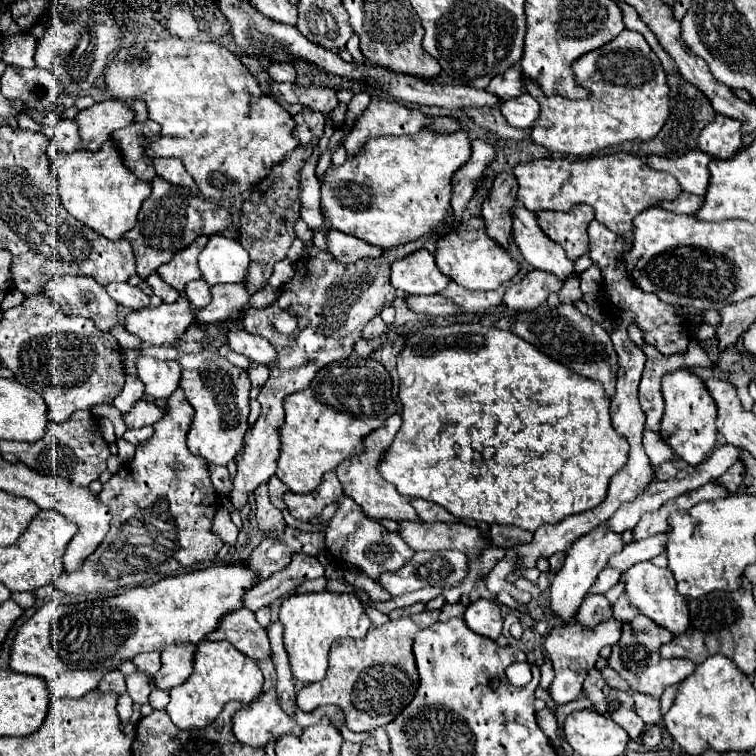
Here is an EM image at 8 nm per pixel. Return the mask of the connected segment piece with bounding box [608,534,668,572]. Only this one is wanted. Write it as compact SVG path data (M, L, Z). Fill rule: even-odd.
M654 534L650 538L644 538L642 542L632 542L628 546L624 546L624 550L620 554L610 556L608 566L618 568L618 570L628 570L630 566L638 564L638 562L646 562L656 558L658 554L666 552L666 538L668 534Z

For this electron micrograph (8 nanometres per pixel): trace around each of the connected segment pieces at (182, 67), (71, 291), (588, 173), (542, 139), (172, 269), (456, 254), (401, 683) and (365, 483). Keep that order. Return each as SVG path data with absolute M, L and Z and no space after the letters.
M166 38L120 48L106 70L106 90L110 96L142 98L148 104L148 116L162 126L162 138L148 146L146 154L150 158L180 158L204 198L222 200L246 192L252 184L266 178L272 166L300 144L294 136L296 122L288 110L284 110L276 98L262 90L262 84L248 72L234 52L214 42Z
M56 276L46 282L46 292L66 314L90 318L98 330L110 332L118 324L118 302L94 278Z
M608 154L590 160L570 160L570 158L544 158L528 164L518 164L514 176L520 184L518 202L530 210L570 210L576 204L588 204L596 210L596 220L602 222L616 234L632 232L632 220L652 206L664 200L678 198L682 188L678 180L666 172L650 168L644 160L632 154Z
M624 30L624 32L618 34L612 42L604 44L602 48L598 48L598 50L594 50L594 52L588 52L588 54L582 56L578 62L574 62L574 64L572 64L572 70L574 70L576 82L592 92L590 98L586 98L586 100L568 100L568 98L562 98L562 96L546 96L546 94L542 94L542 90L540 90L538 84L526 82L526 78L524 78L526 90L538 100L538 104L540 104L540 108L542 108L542 112L540 112L540 116L538 116L538 122L534 122L534 126L532 126L532 136L530 136L532 142L542 144L542 146L548 148L550 152L558 152L558 154L564 154L564 156L590 156L590 154L594 154L594 152L606 150L606 148L616 146L616 144L626 142L626 140L650 140L650 138L654 138L654 134L658 134L660 128L664 126L664 122L666 122L666 118L668 118L668 114L670 114L670 88L668 88L668 82L666 82L666 72L664 72L664 68L662 68L658 56L652 52L652 48L648 46L648 42L644 40L644 36L642 36L640 32Z
M200 236L186 250L178 252L168 264L162 264L156 270L160 274L160 278L164 282L168 282L172 288L176 288L180 294L184 294L186 284L192 282L192 280L198 280L202 276L202 272L200 272L200 268L196 264L196 258L204 250L206 242L208 242L208 238L206 236Z
M470 218L458 226L458 232L448 232L446 238L442 236L440 242L436 242L436 264L442 274L446 274L456 284L468 288L468 290L494 290L508 280L512 280L518 270L520 262L516 262L506 248L496 244L488 234L480 218Z
M438 610L402 616L388 620L382 626L372 626L362 640L342 638L334 642L326 678L308 684L298 692L298 708L312 712L320 706L334 704L344 710L352 732L374 732L376 728L386 728L408 706L418 688L418 670L412 654L414 636L438 622L438 616Z
M398 414L388 418L382 428L378 428L372 434L366 436L364 452L360 456L354 456L354 458L348 458L346 462L342 462L342 466L336 468L336 474L338 474L338 478L340 478L342 486L344 486L344 494L350 496L370 518L388 518L388 520L394 520L394 522L400 522L400 520L420 522L420 518L416 516L416 512L410 506L408 498L398 494L398 490L394 486L390 486L378 474L378 462L382 462L382 456L390 448L390 442L394 442L396 432L400 430L400 424L402 424L402 418Z

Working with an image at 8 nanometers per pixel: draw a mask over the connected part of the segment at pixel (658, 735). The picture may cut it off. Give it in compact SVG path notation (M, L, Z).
M652 726L652 728L648 728L648 730L644 732L644 736L640 738L640 746L642 746L644 750L654 750L654 748L660 744L660 740L662 740L662 728L660 728L660 726Z

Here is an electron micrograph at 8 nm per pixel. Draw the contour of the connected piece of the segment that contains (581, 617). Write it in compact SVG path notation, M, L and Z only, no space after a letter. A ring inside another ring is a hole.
M588 594L588 598L582 602L578 610L578 624L584 626L596 626L598 622L606 620L612 616L610 602L606 600L604 594Z

